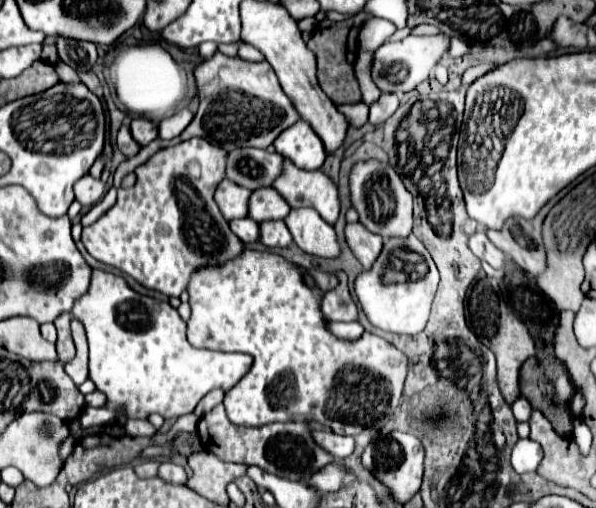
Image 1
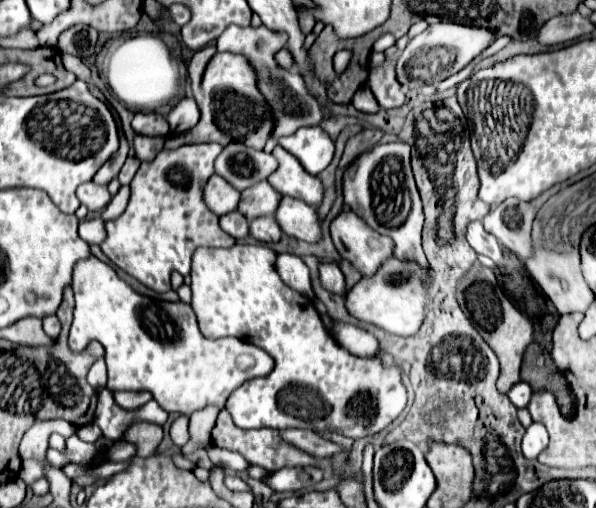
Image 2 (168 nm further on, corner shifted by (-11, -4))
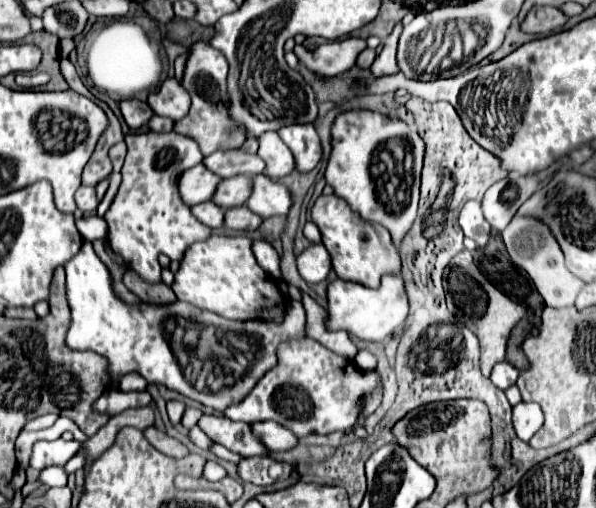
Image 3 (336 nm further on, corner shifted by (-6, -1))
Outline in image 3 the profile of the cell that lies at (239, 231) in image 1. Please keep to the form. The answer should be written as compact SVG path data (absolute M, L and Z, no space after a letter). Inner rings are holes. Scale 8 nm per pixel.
M205 201L205 203L197 203L191 207L191 213L207 227L215 229L215 227L223 227L223 217L225 217L225 209L215 205L213 201Z

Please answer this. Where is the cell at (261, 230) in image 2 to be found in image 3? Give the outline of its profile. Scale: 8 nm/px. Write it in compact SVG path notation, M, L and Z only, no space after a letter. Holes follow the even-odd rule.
M245 205L231 207L225 211L225 227L235 231L253 231L263 219L257 213L251 213Z

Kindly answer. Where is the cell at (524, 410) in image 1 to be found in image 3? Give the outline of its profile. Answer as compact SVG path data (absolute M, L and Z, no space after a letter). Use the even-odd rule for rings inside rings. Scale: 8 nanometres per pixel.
M507 361L497 363L497 365L493 367L493 371L491 371L491 381L493 381L499 389L507 389L509 385L513 385L513 383L517 381L517 377L519 377L519 371L517 371L511 363L507 363Z

